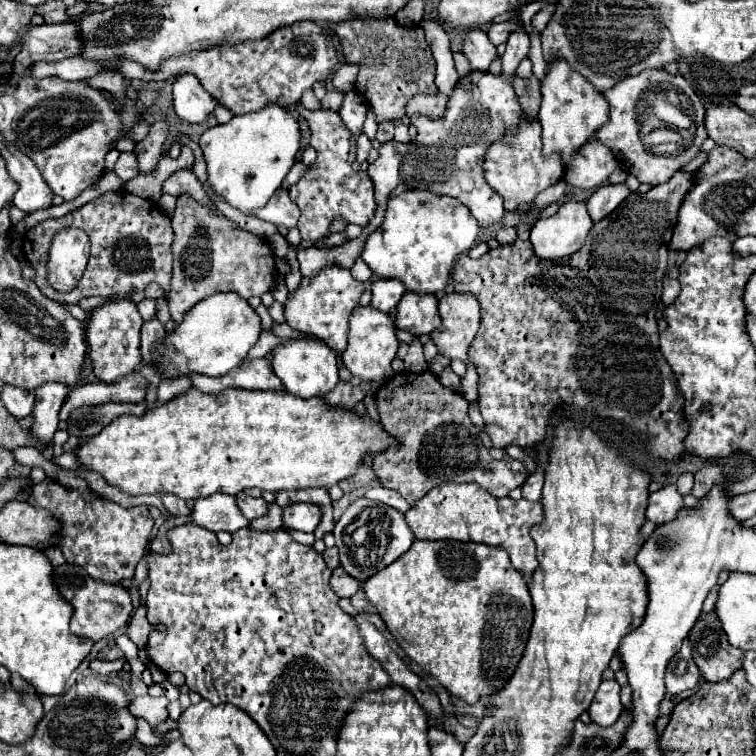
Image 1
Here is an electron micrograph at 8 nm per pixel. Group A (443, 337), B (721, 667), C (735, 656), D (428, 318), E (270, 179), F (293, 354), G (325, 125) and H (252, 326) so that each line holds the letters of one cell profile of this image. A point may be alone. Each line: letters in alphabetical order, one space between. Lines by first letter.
A
B C
D
E
F
G
H

